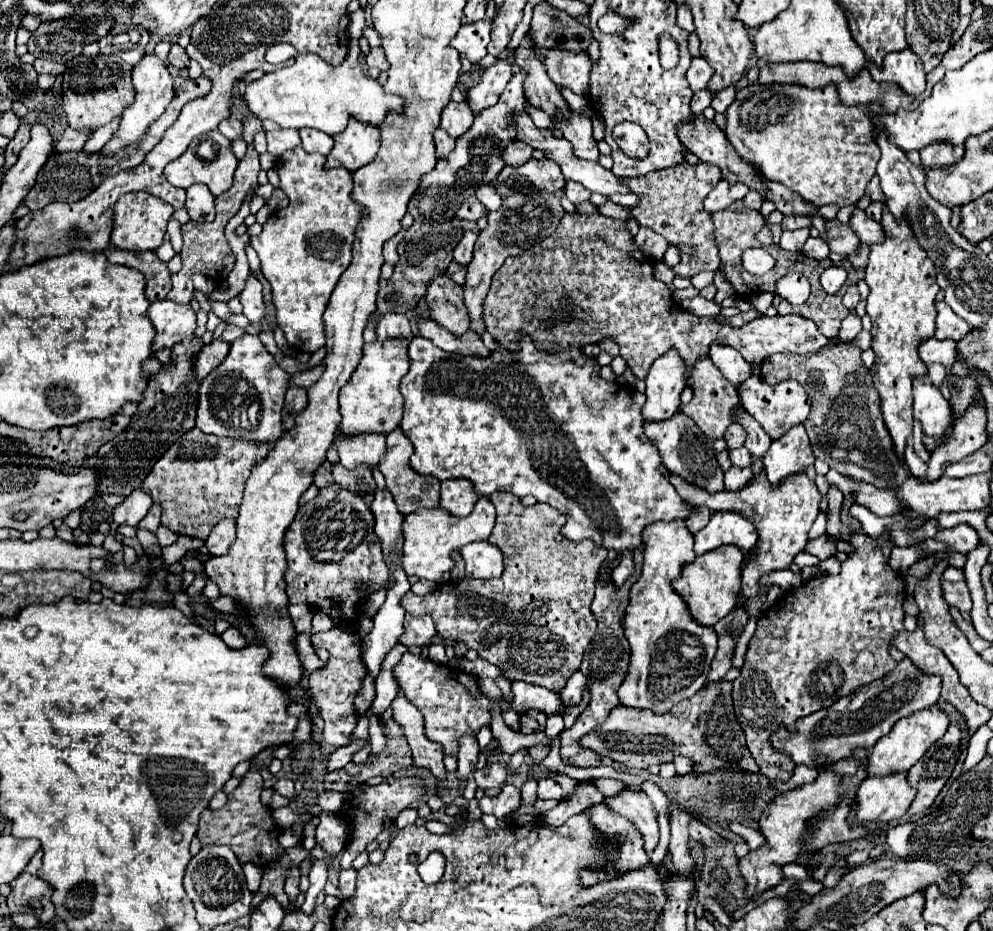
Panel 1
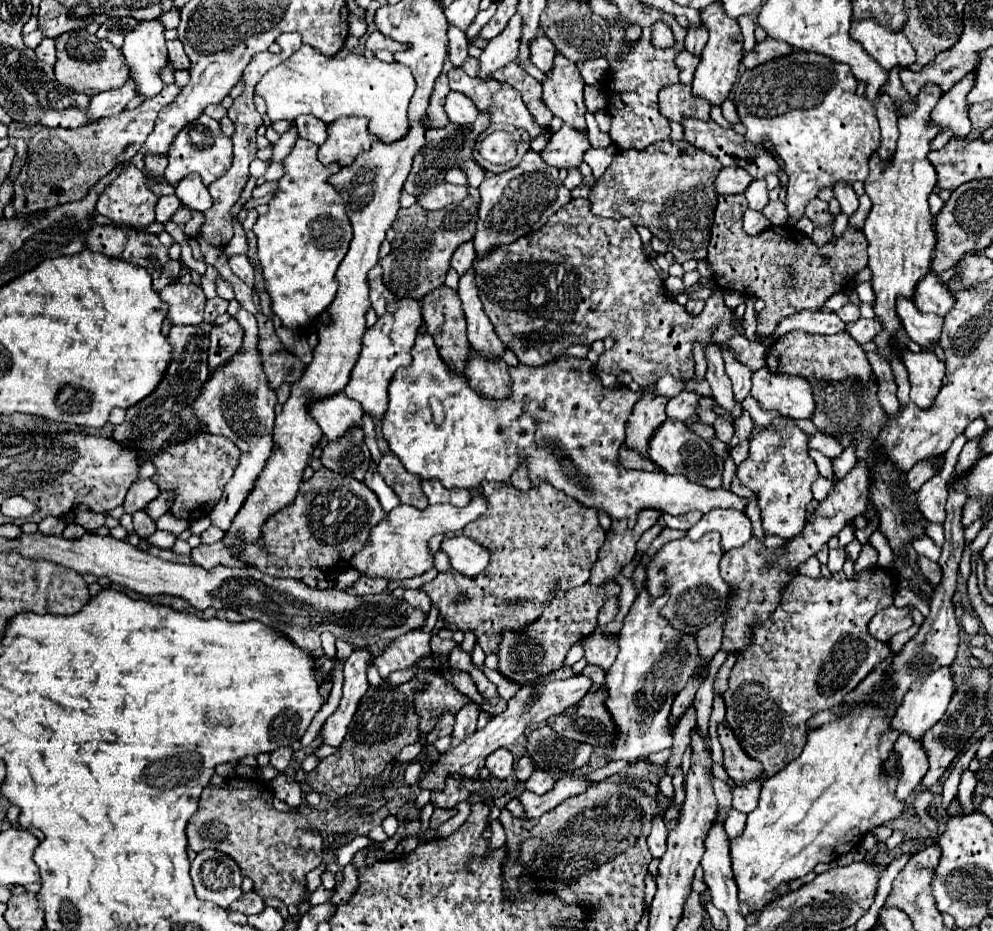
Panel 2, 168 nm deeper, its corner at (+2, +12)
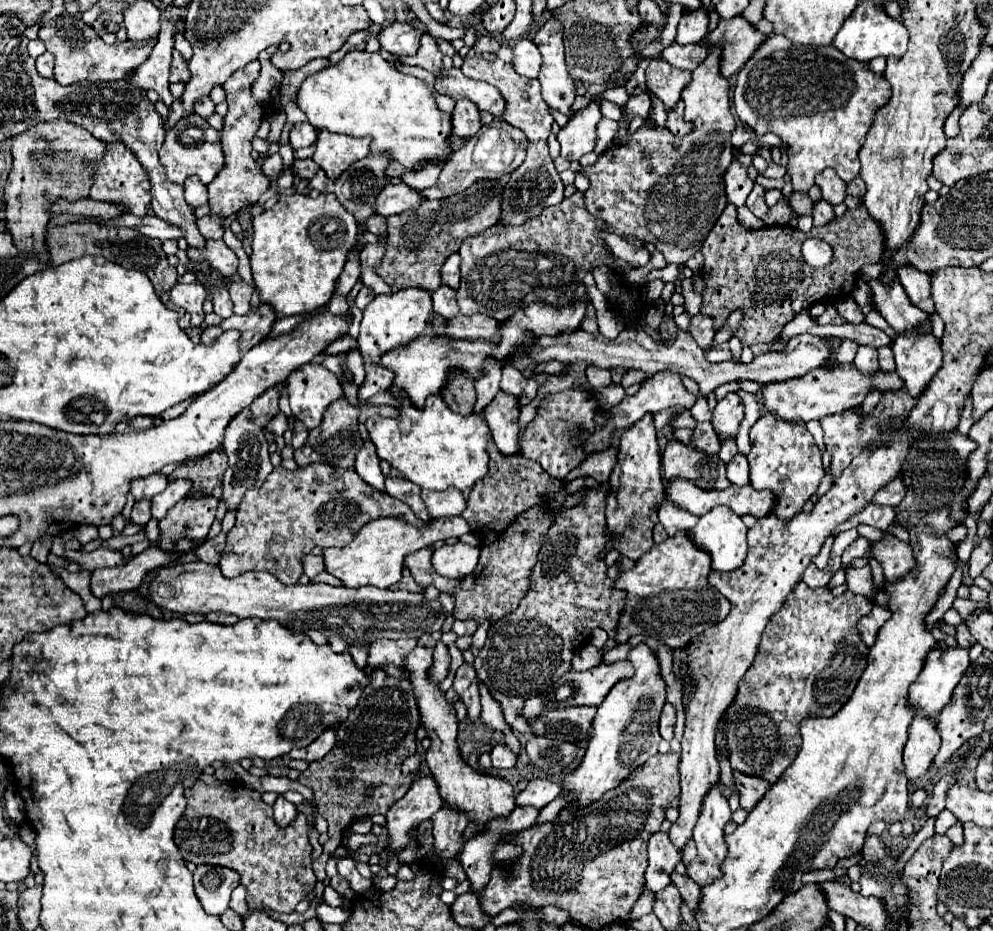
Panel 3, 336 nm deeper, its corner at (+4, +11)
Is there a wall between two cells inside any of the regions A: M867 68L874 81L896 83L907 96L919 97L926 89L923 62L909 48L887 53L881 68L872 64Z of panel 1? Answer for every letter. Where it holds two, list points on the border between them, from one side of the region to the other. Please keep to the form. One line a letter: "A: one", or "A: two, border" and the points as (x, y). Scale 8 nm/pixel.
A: one

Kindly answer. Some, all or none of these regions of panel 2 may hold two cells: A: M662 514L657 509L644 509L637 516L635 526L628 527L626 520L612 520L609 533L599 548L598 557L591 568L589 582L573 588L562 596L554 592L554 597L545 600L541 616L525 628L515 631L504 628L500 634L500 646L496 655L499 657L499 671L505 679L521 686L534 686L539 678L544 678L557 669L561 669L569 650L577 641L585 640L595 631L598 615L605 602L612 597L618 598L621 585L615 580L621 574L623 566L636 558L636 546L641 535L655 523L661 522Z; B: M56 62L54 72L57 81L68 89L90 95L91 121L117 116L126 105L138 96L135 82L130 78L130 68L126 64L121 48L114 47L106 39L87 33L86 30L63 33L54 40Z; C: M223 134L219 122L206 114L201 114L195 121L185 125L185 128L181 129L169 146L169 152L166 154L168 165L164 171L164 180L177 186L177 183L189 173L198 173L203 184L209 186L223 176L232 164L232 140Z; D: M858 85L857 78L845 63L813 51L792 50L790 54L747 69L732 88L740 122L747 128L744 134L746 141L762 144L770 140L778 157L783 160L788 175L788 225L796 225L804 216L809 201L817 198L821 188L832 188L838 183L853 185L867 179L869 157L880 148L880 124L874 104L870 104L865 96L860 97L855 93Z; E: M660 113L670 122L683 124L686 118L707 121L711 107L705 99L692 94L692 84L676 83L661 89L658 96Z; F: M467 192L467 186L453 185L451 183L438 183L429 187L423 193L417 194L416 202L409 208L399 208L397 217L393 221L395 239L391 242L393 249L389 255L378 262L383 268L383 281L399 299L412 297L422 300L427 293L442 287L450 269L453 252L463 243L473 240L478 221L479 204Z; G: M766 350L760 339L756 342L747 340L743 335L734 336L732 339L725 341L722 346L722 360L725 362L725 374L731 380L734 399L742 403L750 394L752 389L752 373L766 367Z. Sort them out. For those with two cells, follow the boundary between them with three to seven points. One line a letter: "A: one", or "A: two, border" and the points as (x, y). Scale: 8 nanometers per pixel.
A: two, border (614, 580), (608, 579), (601, 583), (589, 583)
B: two, border (129, 77), (121, 86), (98, 92), (91, 97)
C: one
D: one
E: one
F: two, border (468, 194), (458, 203), (450, 203), (443, 208), (434, 210), (423, 208), (415, 202)
G: two, border (722, 349), (728, 348), (752, 372)

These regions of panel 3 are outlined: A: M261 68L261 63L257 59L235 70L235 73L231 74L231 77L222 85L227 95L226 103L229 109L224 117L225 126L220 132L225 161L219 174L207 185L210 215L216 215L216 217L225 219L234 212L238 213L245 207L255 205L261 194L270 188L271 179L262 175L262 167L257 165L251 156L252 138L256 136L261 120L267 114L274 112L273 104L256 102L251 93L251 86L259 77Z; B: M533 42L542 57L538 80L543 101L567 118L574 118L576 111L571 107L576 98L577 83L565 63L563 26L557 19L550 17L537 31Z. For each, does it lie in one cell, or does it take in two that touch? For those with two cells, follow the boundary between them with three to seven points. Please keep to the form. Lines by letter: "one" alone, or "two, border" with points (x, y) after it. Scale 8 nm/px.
A: one
B: one

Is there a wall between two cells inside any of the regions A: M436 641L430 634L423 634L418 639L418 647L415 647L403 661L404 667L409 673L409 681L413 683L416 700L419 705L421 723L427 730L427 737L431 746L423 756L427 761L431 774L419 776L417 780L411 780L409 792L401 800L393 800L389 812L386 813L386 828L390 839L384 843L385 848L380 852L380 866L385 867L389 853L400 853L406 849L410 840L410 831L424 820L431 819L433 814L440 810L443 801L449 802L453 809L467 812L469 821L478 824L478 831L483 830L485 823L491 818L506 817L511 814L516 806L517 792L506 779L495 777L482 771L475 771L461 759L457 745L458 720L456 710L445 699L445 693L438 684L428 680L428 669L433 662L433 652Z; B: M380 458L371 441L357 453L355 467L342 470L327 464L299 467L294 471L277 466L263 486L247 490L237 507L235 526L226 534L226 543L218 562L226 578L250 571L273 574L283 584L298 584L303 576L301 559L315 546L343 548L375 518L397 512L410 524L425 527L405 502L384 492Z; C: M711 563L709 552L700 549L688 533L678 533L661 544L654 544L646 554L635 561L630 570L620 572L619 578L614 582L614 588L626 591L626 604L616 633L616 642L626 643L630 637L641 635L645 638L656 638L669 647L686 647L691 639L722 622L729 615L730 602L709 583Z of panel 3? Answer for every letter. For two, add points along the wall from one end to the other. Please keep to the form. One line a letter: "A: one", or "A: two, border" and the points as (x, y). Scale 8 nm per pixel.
A: two, border (431, 773), (438, 787), (438, 793), (444, 800)
B: two, border (354, 468), (354, 471), (365, 482), (375, 489), (383, 491)
C: one

